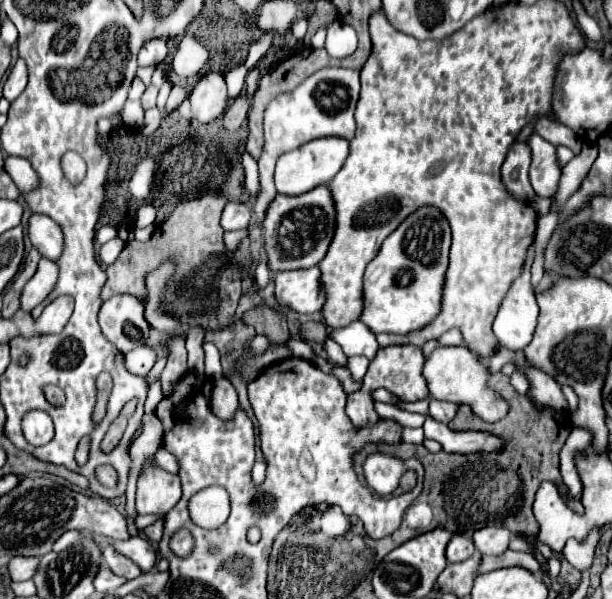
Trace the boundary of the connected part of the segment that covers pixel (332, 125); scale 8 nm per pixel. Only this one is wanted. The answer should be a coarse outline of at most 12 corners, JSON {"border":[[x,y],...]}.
{"border":[[321,68],[263,114],[255,212],[283,152],[355,134],[359,72]]}

